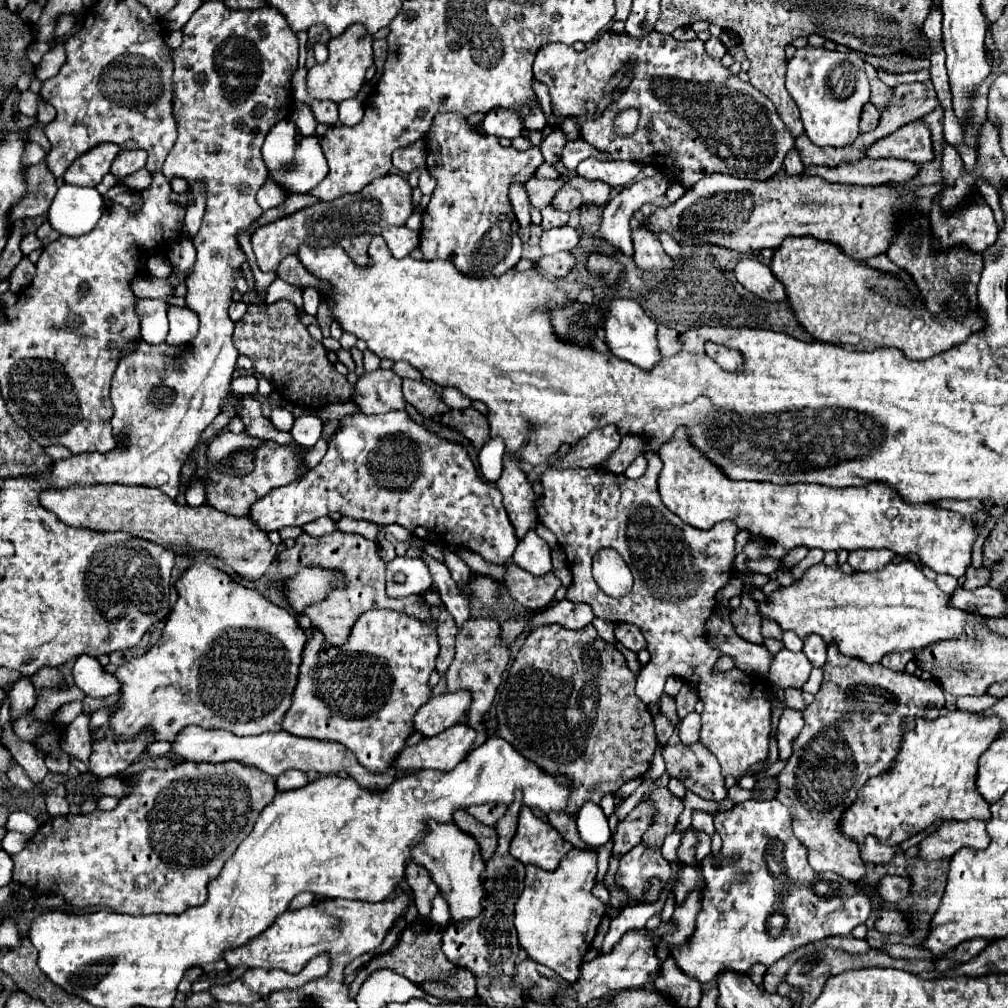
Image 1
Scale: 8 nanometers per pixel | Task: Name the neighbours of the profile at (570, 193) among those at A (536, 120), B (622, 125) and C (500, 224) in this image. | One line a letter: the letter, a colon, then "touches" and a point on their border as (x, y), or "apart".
A: apart
B: apart
C: apart

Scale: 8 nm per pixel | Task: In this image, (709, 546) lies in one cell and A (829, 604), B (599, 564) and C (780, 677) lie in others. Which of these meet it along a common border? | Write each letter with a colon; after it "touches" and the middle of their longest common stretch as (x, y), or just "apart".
A: apart
B: touches (627, 566)
C: touches (772, 684)

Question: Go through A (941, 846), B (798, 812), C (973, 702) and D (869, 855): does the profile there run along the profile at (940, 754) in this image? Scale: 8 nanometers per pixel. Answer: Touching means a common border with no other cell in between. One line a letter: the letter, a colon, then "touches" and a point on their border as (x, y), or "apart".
A: touches (966, 820)
B: touches (865, 784)
C: touches (969, 710)
D: touches (879, 840)

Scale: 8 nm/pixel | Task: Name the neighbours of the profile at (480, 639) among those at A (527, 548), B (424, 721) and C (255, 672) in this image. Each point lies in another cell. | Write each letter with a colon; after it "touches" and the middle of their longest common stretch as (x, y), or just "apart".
A: apart
B: touches (470, 698)
C: apart

